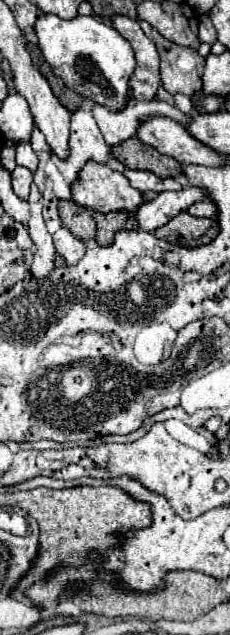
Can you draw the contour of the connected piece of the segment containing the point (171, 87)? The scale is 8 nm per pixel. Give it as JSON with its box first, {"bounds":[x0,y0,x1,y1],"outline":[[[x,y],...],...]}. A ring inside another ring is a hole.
{"bounds":[139,22,205,96],"outline":[[[139,22],[145,36],[151,38],[157,46],[157,52],[161,56],[161,86],[169,94],[187,94],[193,96],[203,88],[203,68],[205,58],[199,56],[197,50],[177,46],[169,40],[165,40],[153,26],[147,22]]]}

